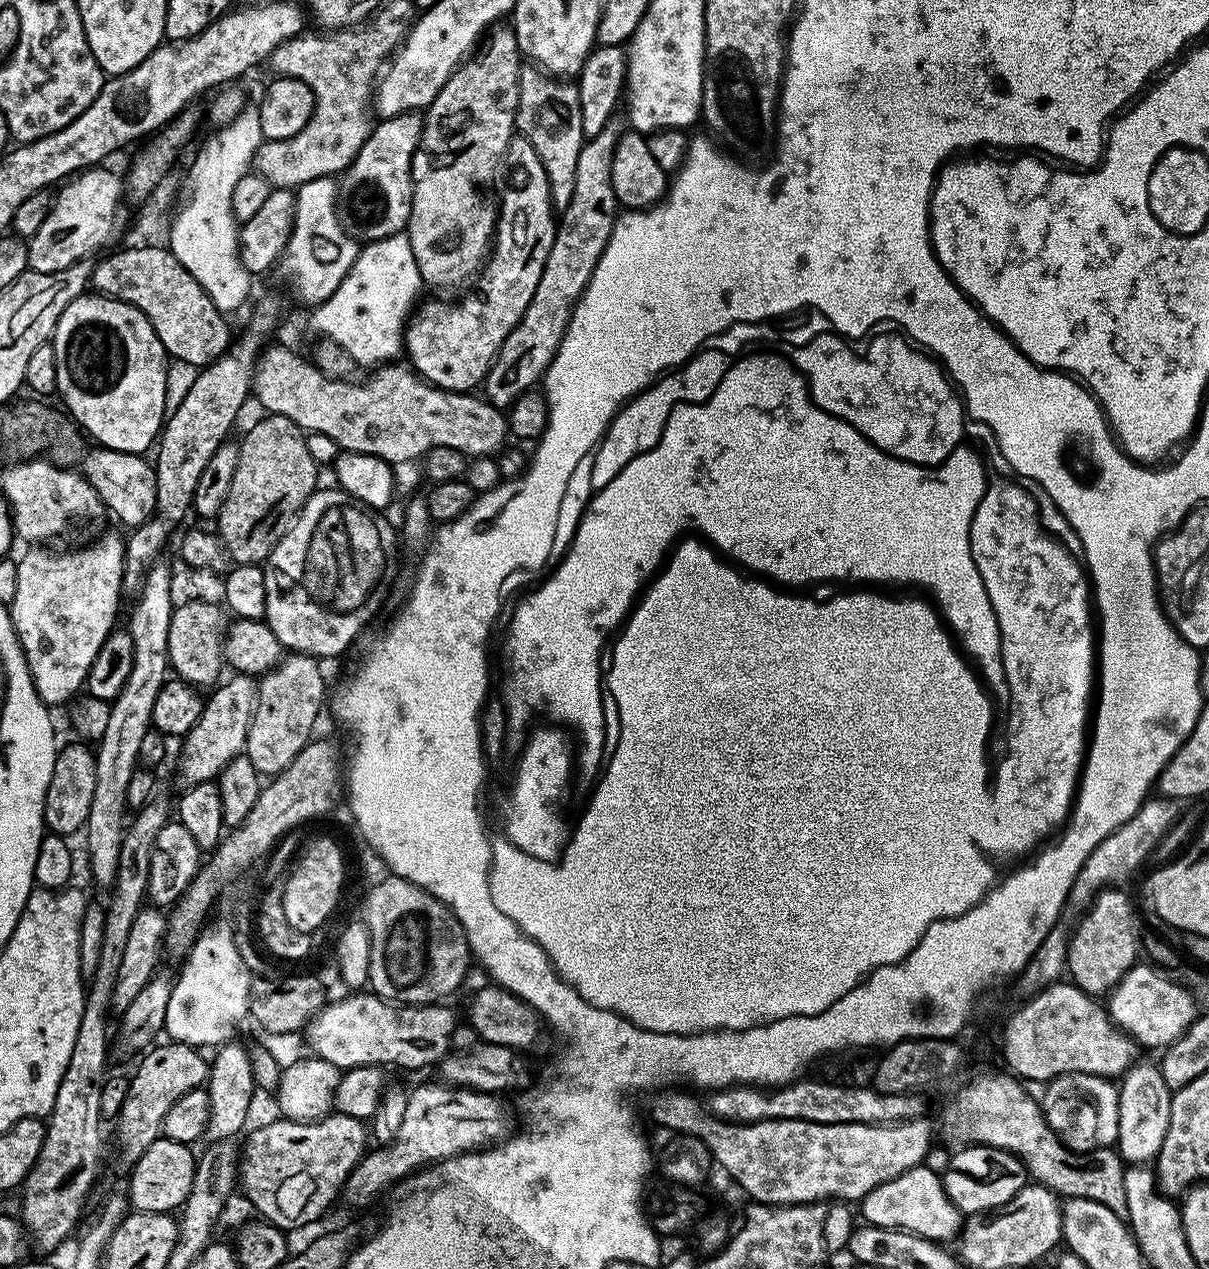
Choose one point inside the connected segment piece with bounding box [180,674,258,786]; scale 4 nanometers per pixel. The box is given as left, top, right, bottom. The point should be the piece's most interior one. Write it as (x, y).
(219, 736)

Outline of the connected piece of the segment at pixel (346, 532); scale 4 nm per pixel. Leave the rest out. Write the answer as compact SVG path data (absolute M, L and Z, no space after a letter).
M339 486L331 487L321 487L313 492L299 516L292 521L288 533L274 546L262 565L266 578L264 620L285 649L317 658L340 656L355 642L356 635L383 606L396 576L397 529L395 532L377 509L347 496Z

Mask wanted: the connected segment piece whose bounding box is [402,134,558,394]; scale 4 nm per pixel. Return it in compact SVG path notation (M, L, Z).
M513 135L508 143L506 164L512 167L508 172L508 189L498 200L494 243L475 281L476 289L465 291L457 304L447 304L444 298L421 303L411 313L404 329L402 348L412 359L411 367L429 384L445 388L447 392L468 394L475 389L472 388L475 384L476 387L483 385L496 351L506 334L514 330L526 306L530 306L530 298L534 298L538 278L542 278L550 246L556 237L558 220L538 150L530 146L526 137Z

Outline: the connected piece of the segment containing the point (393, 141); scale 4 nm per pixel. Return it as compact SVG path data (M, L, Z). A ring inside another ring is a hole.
M419 111L403 112L397 116L381 119L373 127L362 150L358 150L358 154L352 159L352 165L345 168L339 177L336 212L340 216L342 227L357 242L390 238L407 229L412 209L412 155L416 152L416 146L420 143L420 135L423 132L424 116Z

